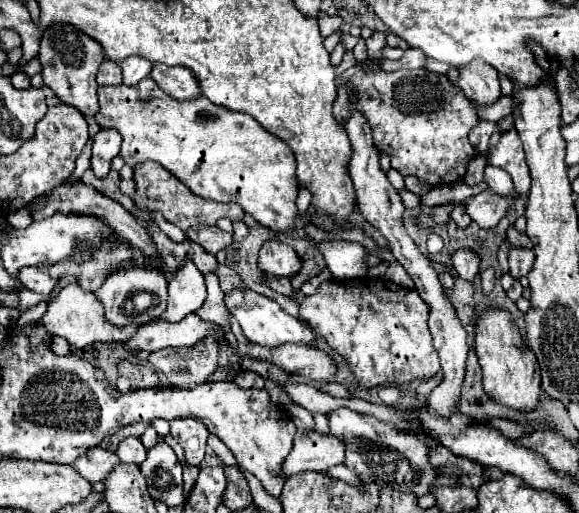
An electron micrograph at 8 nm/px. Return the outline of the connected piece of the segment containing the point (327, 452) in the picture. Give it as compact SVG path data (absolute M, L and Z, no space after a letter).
M298 429L294 447L282 463L282 479L288 479L294 473L318 471L324 473L332 465L344 461L344 445L332 435L320 435L316 431Z

